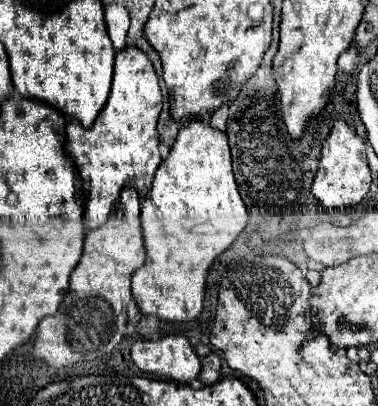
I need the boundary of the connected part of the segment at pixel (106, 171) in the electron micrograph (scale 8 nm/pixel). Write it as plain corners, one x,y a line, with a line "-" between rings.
126,46
116,52
112,92
94,124
90,128
82,128
78,120
70,120
66,126
66,152
78,166
84,182
84,226
88,230
106,222
124,186
136,188
140,196
150,190
156,168
162,162
156,130
160,110
162,90
150,58
136,46

